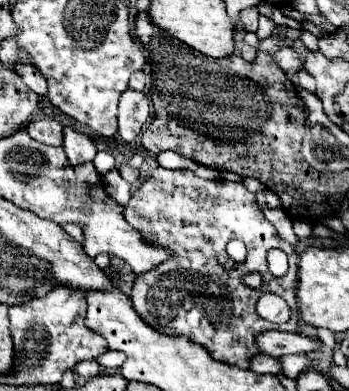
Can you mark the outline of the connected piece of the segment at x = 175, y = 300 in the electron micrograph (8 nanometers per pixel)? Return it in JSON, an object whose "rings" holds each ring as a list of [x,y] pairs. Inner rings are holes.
{"rings":[[[158,167],[132,199],[124,207],[126,221],[142,233],[142,237],[154,245],[166,247],[172,257],[160,269],[160,303],[150,293],[136,293],[136,279],[132,287],[132,305],[150,327],[156,327],[164,335],[184,335],[190,341],[202,345],[212,359],[232,367],[248,369],[250,355],[258,355],[256,335],[262,331],[294,331],[298,327],[298,253],[286,243],[272,223],[268,223],[258,209],[254,193],[242,183],[232,181],[206,181],[192,171],[170,171]],[[232,241],[244,241],[248,249],[246,259],[236,263],[226,253],[226,245]],[[270,249],[282,249],[288,255],[288,275],[274,277],[268,271],[266,255]],[[258,271],[264,275],[264,287],[254,291],[240,283],[240,273]],[[262,293],[276,293],[292,309],[292,319],[286,325],[274,325],[256,313],[256,301]]]}

